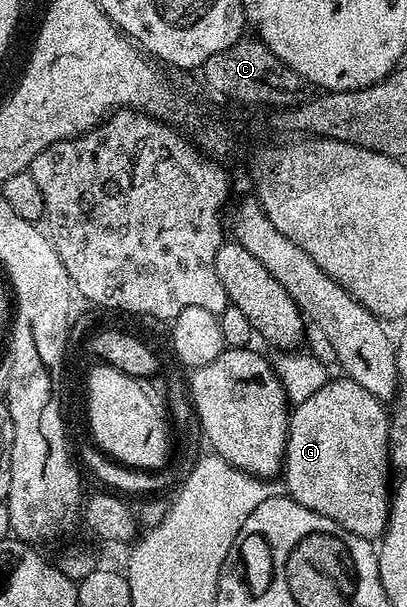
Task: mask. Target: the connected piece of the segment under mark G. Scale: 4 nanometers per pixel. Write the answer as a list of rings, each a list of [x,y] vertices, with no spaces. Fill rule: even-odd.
[[[348,378],[340,379],[326,379],[325,384],[319,386],[319,390],[315,390],[315,394],[311,394],[311,398],[307,398],[307,402],[299,402],[290,411],[289,433],[287,434],[287,442],[285,443],[285,462],[283,465],[283,477],[285,476],[284,491],[295,502],[299,502],[299,506],[307,506],[307,510],[315,510],[319,514],[331,518],[331,522],[343,526],[351,534],[361,536],[364,540],[373,542],[384,536],[385,527],[389,521],[389,505],[391,503],[391,480],[389,484],[389,472],[391,473],[389,462],[390,413],[387,411],[386,405],[382,401],[376,400],[371,394],[367,394],[367,390],[363,390],[363,386],[359,386],[359,382]]]

